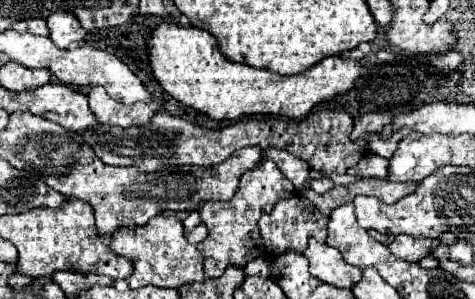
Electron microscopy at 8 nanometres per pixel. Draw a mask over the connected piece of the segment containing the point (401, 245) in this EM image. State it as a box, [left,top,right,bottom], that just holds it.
[389,234,439,262]

